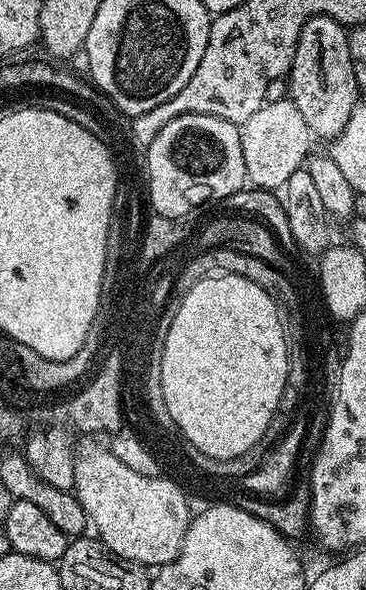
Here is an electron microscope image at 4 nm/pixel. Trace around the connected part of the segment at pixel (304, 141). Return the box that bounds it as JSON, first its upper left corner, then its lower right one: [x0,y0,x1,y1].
[239,97,312,191]

